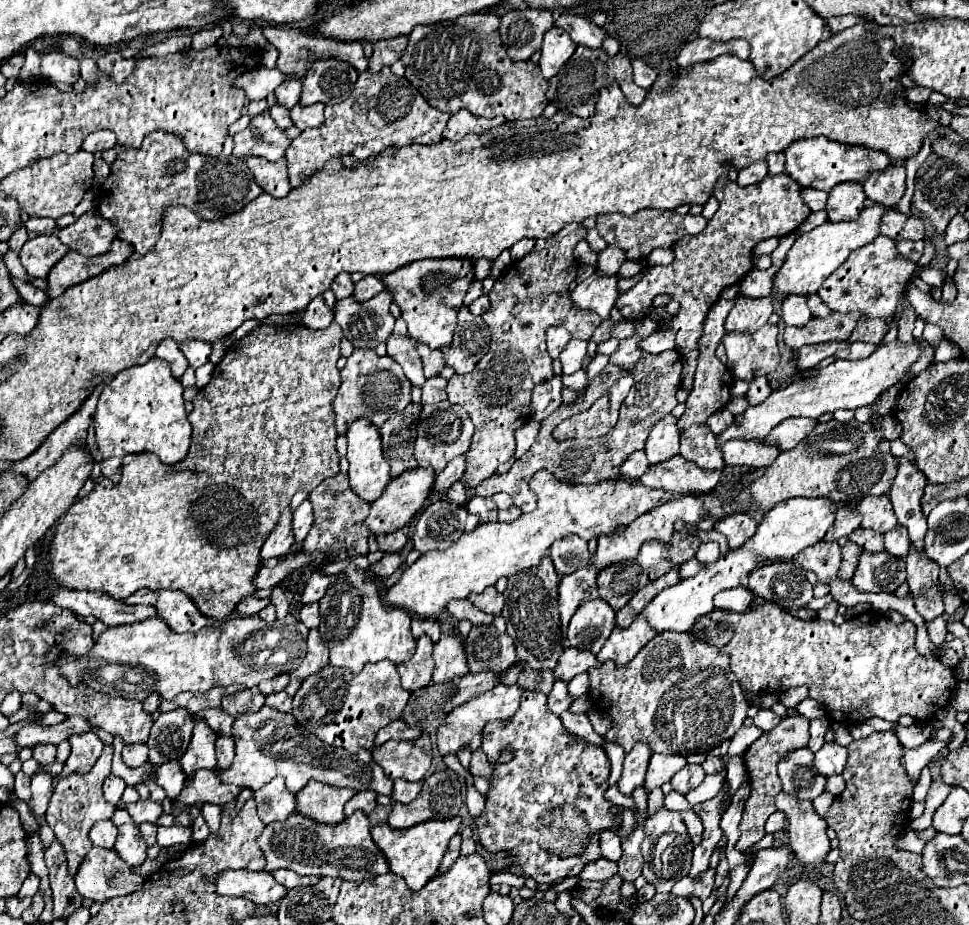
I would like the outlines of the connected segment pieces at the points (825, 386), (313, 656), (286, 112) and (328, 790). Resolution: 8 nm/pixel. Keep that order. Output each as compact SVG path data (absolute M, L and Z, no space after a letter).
M914 341L912 345L904 345L904 343L888 343L888 345L880 345L870 357L866 359L858 359L858 361L834 361L828 367L824 367L820 371L820 377L816 377L816 381L812 381L812 385L808 385L808 381L802 383L794 383L788 385L786 389L776 389L772 391L772 395L754 405L748 407L742 415L734 417L734 423L728 425L720 435L716 435L716 447L720 449L726 441L730 439L762 439L766 437L780 421L788 419L788 417L810 417L810 419L818 419L824 413L834 413L838 409L852 409L858 405L868 405L872 401L874 395L878 395L882 389L892 387L898 381L898 369L896 367L910 367L920 355L918 349L918 341Z
M312 629L308 635L308 653L300 669L296 669L296 673L290 673L290 683L286 687L286 693L292 697L300 689L302 681L306 681L310 675L318 673L326 665L328 665L328 647L322 643L318 629Z
M274 105L272 109L270 109L270 115L272 115L272 119L276 121L276 125L280 127L280 129L290 129L294 123L292 123L292 119L290 119L290 109L286 109L286 107L282 107L282 105Z
M310 781L298 795L296 813L326 825L338 825L346 819L344 805L356 791L344 787L332 787L318 781Z

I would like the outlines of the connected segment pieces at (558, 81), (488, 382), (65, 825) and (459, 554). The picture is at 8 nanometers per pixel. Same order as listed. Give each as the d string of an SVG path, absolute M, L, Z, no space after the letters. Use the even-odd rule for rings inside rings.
M580 45L574 51L574 55L568 59L568 63L552 79L548 79L546 97L552 105L556 105L558 111L574 113L582 119L588 119L596 113L596 99L600 95L600 89L608 87L610 83L620 85L620 89L624 91L630 105L640 105L648 93L646 89L642 89L634 83L632 65L630 65L630 59L626 55L618 53L616 57L608 57L608 53L604 53L604 49L588 49L588 47Z
M566 223L556 235L536 239L534 249L496 279L488 293L492 307L481 315L491 332L490 351L478 361L472 373L452 375L448 381L448 401L464 407L476 427L472 445L466 451L466 469L462 479L472 489L482 479L488 479L500 463L514 457L514 431L530 419L532 389L554 377L552 357L548 357L546 351L546 329L562 325L572 333L572 337L588 341L600 325L592 313L576 313L572 301L568 301L568 285L578 275L578 261L572 251L584 237L586 229L580 223Z
M104 745L92 771L88 771L86 775L70 775L66 779L60 779L54 789L54 795L50 799L50 805L46 811L46 821L52 827L54 837L64 847L64 853L68 859L68 873L72 877L78 873L78 867L80 867L80 861L84 859L84 855L92 849L88 831L92 829L92 825L96 821L110 819L116 809L114 805L108 805L108 801L104 801L104 797L102 797L102 783L110 775L110 763L112 763L112 745Z
M544 469L532 475L529 486L538 498L536 511L520 515L512 523L478 525L448 549L422 553L416 563L406 565L400 579L384 593L386 605L406 609L420 619L436 619L446 611L448 601L468 599L470 593L492 587L500 577L510 577L538 565L556 539L574 533L588 541L600 533L614 533L616 527L628 525L642 513L654 509L664 495L662 489L648 489L640 481L624 481L622 477L608 483L568 485Z

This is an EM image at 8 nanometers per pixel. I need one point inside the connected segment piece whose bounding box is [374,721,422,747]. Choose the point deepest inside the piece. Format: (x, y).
(396, 730)

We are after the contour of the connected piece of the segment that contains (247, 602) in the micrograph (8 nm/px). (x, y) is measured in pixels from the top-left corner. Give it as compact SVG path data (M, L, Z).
M246 597L246 599L242 599L240 605L236 607L236 613L238 613L238 615L256 615L256 613L262 609L262 605L266 605L266 603L270 603L268 597L266 597L266 599Z

